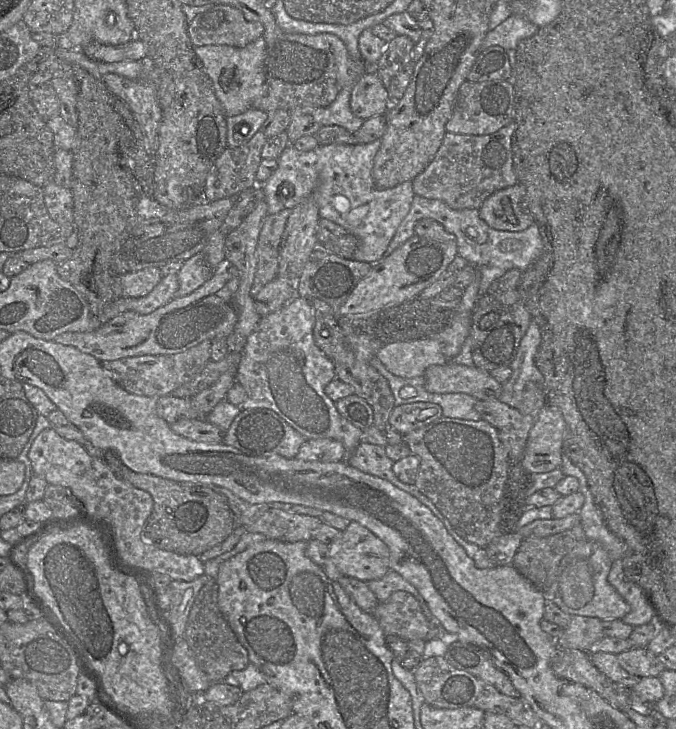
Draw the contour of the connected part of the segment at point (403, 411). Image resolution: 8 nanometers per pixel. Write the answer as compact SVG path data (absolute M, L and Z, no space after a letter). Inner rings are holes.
M415 402L395 406L390 414L390 424L400 434L421 428L442 416L440 405L428 402Z

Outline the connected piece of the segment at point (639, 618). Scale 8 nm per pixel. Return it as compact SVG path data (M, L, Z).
M623 559L612 562L608 574L608 582L629 605L629 611L621 619L632 627L643 625L655 620L654 607L641 586L625 577Z

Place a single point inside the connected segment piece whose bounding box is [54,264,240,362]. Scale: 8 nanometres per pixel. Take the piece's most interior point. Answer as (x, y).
(210, 311)

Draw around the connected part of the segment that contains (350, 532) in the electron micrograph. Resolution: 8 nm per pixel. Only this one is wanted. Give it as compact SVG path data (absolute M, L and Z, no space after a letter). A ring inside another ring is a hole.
M356 521L329 544L328 555L344 576L364 582L381 579L391 569L387 545Z

